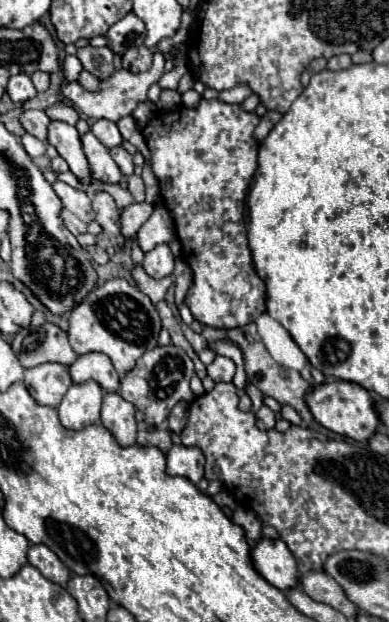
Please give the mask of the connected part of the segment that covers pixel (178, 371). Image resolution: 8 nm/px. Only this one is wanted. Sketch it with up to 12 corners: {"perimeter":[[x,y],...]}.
{"perimeter":[[175,345],[147,351],[121,395],[159,427],[193,401],[189,355]]}

